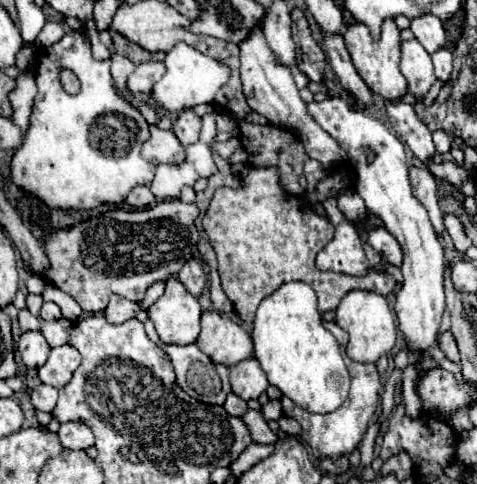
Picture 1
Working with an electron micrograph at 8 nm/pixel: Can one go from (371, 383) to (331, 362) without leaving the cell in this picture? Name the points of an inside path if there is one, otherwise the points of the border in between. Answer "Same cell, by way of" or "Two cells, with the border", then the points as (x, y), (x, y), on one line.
Two cells, with the border (308, 412), (317, 414), (334, 412), (343, 404), (350, 390), (350, 374), (344, 363), (339, 343), (333, 334), (323, 326), (322, 321)

